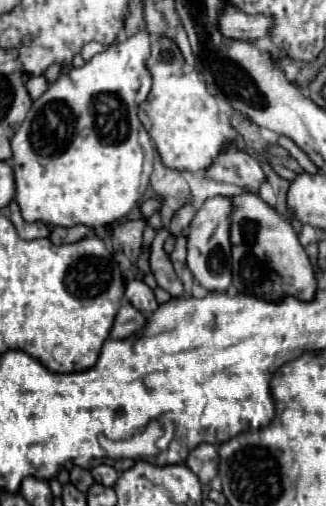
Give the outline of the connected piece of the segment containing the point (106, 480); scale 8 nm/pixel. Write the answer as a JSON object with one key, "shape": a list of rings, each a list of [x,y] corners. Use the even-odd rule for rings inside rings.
{"shape":[[[100,464],[100,466],[92,468],[90,472],[92,472],[92,478],[102,486],[114,486],[118,480],[118,472],[110,464]]]}

